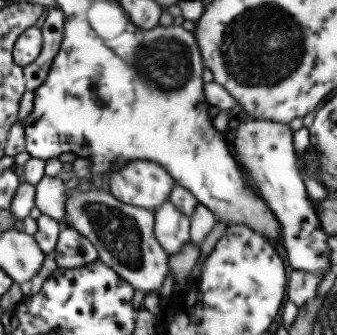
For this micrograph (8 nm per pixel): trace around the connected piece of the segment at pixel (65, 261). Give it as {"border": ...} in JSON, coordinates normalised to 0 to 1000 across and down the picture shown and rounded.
{"border":[[[211,675],[184,687],[163,752],[151,773],[163,773],[172,797],[228,800],[297,773],[294,743],[276,731],[270,713]]]}

